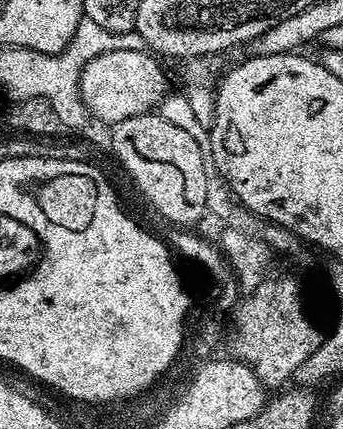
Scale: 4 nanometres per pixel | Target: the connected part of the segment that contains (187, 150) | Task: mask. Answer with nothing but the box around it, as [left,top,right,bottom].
[111,112,209,228]

